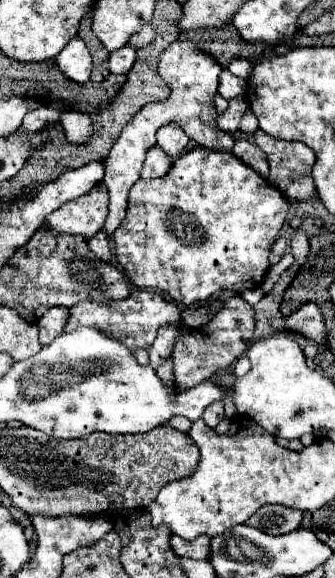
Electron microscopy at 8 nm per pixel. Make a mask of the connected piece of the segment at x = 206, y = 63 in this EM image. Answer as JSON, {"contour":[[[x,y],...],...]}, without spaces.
{"contour":[[[175,41],[165,49],[165,53],[159,59],[159,75],[165,79],[165,83],[171,89],[169,99],[147,103],[141,111],[137,111],[135,117],[125,125],[121,135],[115,139],[115,143],[111,147],[111,153],[103,163],[105,165],[103,183],[109,191],[109,215],[107,215],[107,221],[105,221],[105,227],[103,227],[107,237],[111,237],[115,233],[115,229],[119,227],[119,223],[125,217],[129,189],[139,179],[147,149],[157,145],[155,135],[157,135],[159,127],[173,123],[173,125],[181,127],[185,131],[185,135],[189,139],[193,139],[195,143],[199,143],[201,147],[231,151],[231,147],[235,145],[233,137],[229,133],[217,129],[217,125],[215,125],[217,111],[215,111],[215,105],[213,105],[213,97],[217,93],[221,71],[223,71],[223,67],[213,57],[203,53],[191,41]]]}

